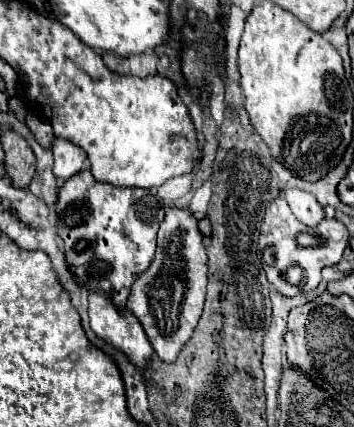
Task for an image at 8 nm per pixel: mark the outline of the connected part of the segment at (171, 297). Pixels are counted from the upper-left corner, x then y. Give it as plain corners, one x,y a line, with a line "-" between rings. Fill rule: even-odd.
169,208
159,226
155,258
151,266
135,278
127,300
127,306
139,318
153,350
165,362
175,360
183,344
191,338
191,332
203,312
205,286
207,254
203,236
197,230
197,220
189,208

